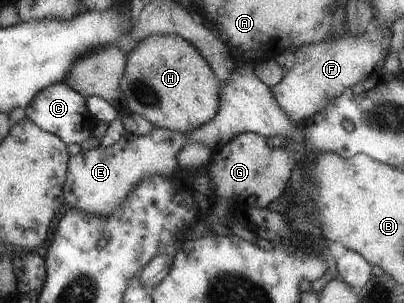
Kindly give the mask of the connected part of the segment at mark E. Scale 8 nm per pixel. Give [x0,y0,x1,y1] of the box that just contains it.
[65,127,190,217]

